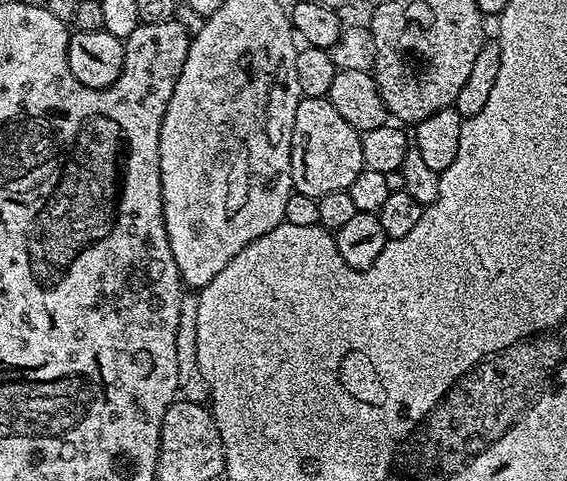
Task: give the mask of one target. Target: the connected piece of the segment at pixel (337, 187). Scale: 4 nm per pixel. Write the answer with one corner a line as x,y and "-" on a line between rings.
304,96
298,102
298,114
294,114
292,131
292,187
295,191
319,200
326,194
346,192
350,182
363,170
361,133
357,132
327,98

